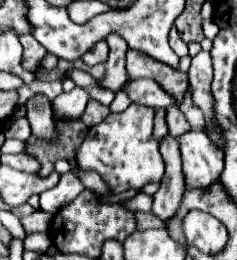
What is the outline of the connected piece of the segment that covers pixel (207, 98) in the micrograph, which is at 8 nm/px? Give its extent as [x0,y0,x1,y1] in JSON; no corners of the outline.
[188,51,212,117]

